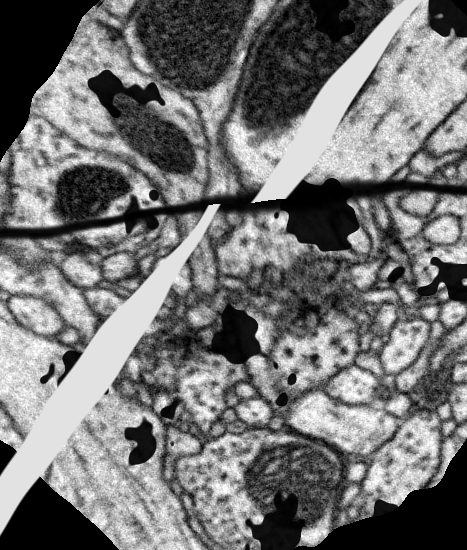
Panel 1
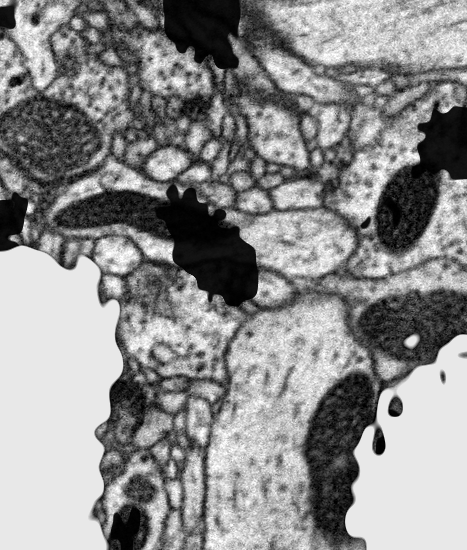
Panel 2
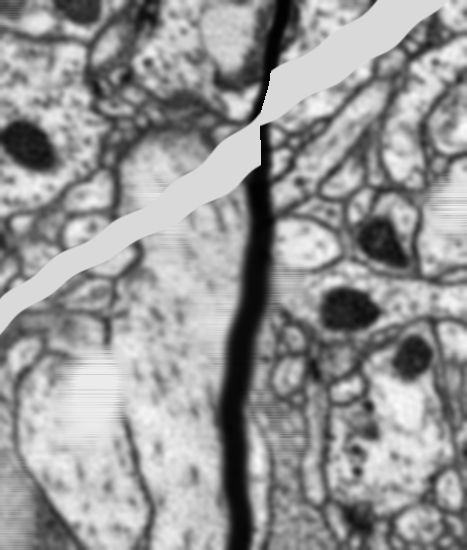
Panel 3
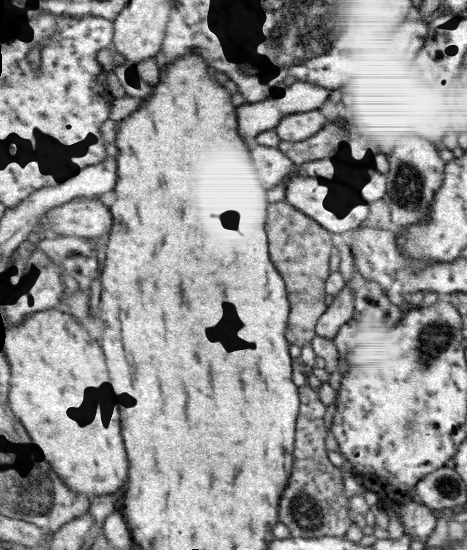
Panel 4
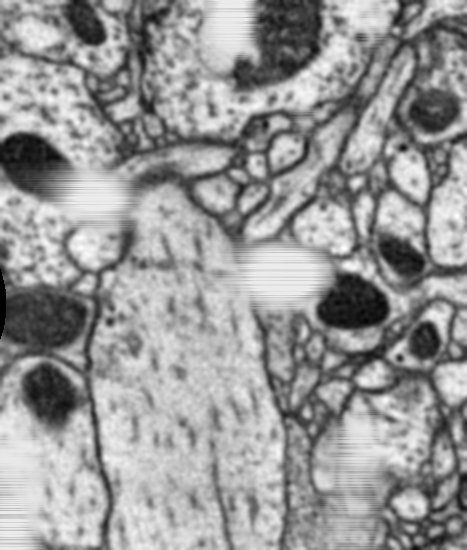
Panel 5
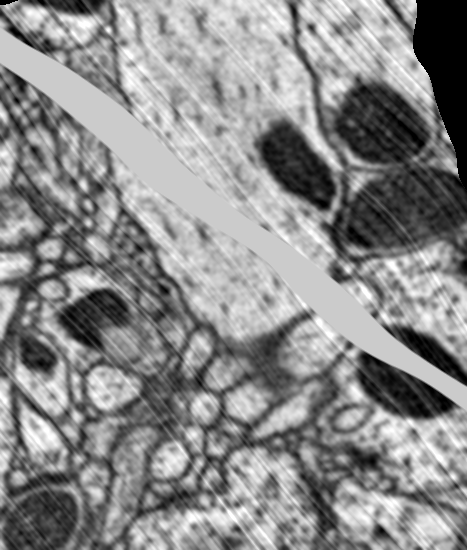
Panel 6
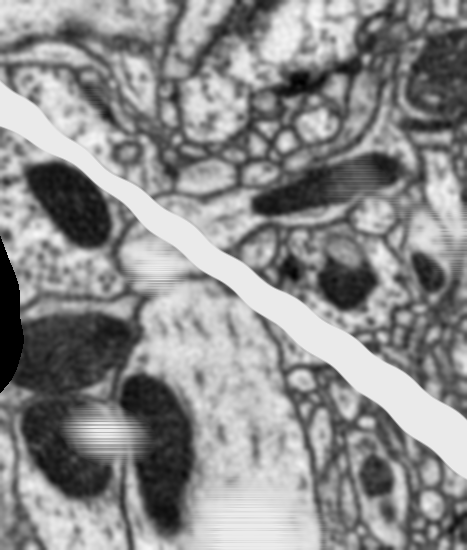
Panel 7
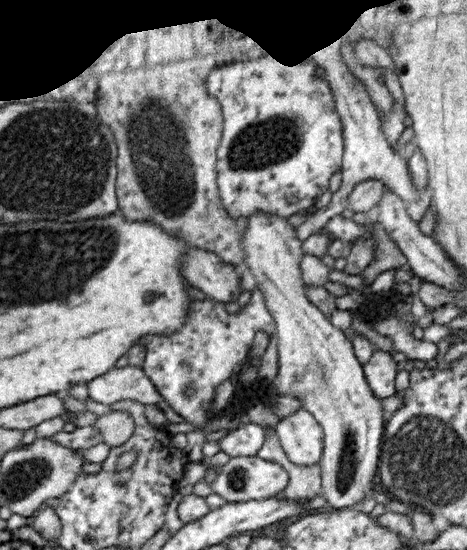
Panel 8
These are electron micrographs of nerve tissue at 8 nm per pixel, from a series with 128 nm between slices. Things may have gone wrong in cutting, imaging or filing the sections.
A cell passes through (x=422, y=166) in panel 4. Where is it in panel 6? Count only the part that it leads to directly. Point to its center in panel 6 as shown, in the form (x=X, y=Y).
(x=38, y=371)

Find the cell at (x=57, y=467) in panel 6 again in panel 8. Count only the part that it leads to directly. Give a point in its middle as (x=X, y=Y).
(x=237, y=519)

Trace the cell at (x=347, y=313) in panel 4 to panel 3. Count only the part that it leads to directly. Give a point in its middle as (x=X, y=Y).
(x=289, y=377)

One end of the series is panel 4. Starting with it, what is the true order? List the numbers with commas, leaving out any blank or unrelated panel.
4, 3, 5, 6, 7, 2, 8, 1

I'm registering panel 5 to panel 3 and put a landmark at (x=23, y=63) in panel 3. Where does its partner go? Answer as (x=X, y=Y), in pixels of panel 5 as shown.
(x=27, y=77)

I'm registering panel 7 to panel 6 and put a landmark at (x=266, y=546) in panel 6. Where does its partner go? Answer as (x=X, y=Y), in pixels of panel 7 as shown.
(x=218, y=43)

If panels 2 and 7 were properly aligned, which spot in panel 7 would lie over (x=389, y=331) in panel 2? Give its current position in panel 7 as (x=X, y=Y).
(x=105, y=352)

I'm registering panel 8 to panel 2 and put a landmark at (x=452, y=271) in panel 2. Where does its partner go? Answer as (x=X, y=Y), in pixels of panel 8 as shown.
(x=208, y=108)

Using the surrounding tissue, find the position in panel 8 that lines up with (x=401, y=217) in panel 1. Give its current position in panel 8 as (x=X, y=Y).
(x=141, y=414)

